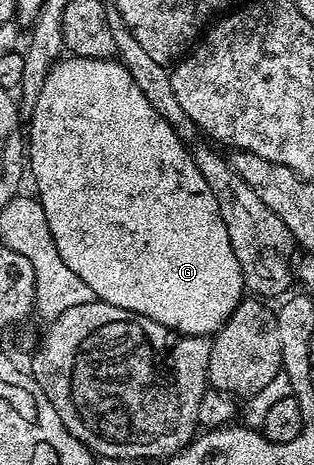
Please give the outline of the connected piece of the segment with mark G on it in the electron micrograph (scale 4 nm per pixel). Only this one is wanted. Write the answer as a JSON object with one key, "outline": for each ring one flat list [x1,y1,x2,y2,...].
{"outline":[[75,55,61,57,53,64,39,92,32,118,27,123,27,171,31,179,33,175,33,183,37,186,35,195,41,200,43,213,47,213,47,225,51,229,51,237,55,237,55,249,59,249,59,257,67,261,67,269,71,269,71,273,91,285,94,296,100,302,151,317,151,321,159,321,159,325,179,331,182,335,206,337,216,335,227,317,231,317,233,310,240,305,247,291,244,275,231,247,227,227,220,217,219,204,211,186,196,167,187,143,176,135,168,121,155,113,155,109,143,97,142,90,135,85,131,73,116,58,88,59]]}

